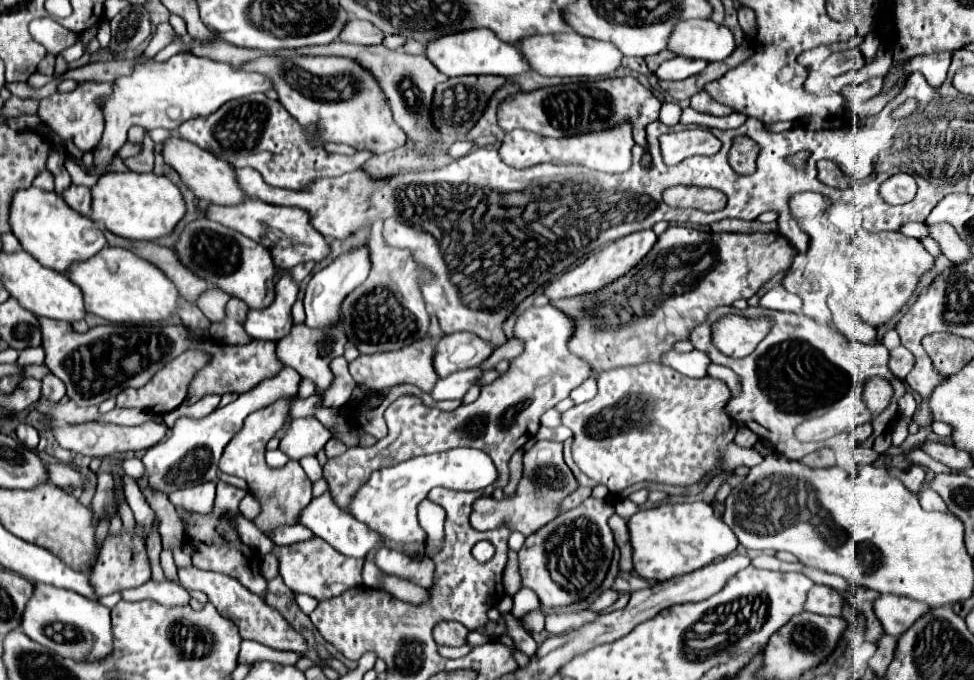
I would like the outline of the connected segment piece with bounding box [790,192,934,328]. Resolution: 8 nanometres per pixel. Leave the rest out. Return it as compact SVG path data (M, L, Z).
M798 192L790 198L792 218L796 218L800 228L810 236L808 264L802 270L812 274L820 284L820 292L816 292L816 298L810 302L808 286L802 286L802 278L793 293L802 298L805 316L830 307L851 307L852 314L876 328L892 320L892 316L906 306L922 274L934 268L934 256L926 252L918 238L904 236L902 232L868 232L862 227L862 204L858 206L856 196L844 196L846 194L842 194L842 198L828 198L816 192Z

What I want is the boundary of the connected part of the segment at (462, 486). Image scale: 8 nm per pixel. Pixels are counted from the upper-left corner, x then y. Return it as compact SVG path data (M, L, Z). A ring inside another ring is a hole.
M452 448L448 452L438 452L438 454L428 454L428 456L416 456L412 460L400 462L390 468L382 468L372 472L366 484L352 496L352 502L348 504L348 514L352 514L356 520L364 522L370 530L378 532L382 542L380 546L374 546L362 569L362 581L368 588L378 588L382 590L382 578L388 576L384 570L380 570L374 564L374 556L380 548L390 548L400 554L406 554L406 544L412 542L426 542L426 534L418 524L416 518L416 506L426 498L426 494L436 488L452 488L452 490L480 490L486 488L496 480L498 472L496 466L492 464L490 456L484 454L482 450L476 448Z

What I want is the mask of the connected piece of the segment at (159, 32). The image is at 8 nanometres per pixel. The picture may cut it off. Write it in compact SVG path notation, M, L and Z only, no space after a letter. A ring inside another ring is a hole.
M168 22L158 24L158 26L156 26L156 34L152 36L152 40L148 42L148 46L146 46L144 52L148 52L150 56L154 56L154 54L160 52L164 46L168 46L172 40L174 40L174 30L172 30L172 26L170 26Z

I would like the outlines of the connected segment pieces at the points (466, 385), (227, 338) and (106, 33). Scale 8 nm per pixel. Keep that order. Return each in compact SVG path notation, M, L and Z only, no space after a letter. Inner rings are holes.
M468 368L464 372L454 372L446 378L440 378L430 390L430 396L434 400L462 400L464 394L474 386L476 378L480 376L482 376L480 368Z
M232 298L226 310L226 320L212 324L210 336L214 340L224 340L226 344L248 344L252 338L242 328L242 322L248 314L248 306L244 306L244 302L240 302L238 298Z
M104 20L101 23L98 29L96 38L101 45L101 49L108 50L108 46L109 46L110 38L111 38L111 30L110 30L110 25L109 25L108 20Z

